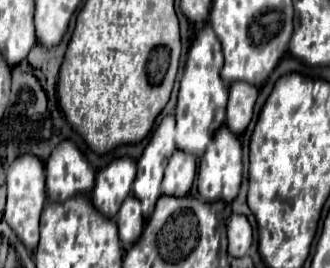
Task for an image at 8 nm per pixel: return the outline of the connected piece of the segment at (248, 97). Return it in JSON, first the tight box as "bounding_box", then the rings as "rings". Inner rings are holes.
{"bounding_box":[226,81,258,135],"rings":[[[236,81],[230,85],[230,99],[228,99],[228,113],[226,113],[226,125],[232,133],[240,135],[250,119],[252,119],[252,111],[254,111],[254,103],[258,97],[258,89],[252,87],[250,83],[244,81]]]}

